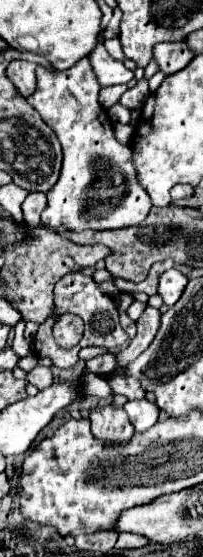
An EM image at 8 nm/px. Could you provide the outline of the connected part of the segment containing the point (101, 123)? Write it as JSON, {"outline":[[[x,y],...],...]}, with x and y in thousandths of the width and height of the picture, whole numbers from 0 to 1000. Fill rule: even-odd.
{"outline":[[[433,104],[384,108],[355,122],[315,126],[315,129],[246,129],[207,118],[177,122],[177,165],[158,165],[128,180],[148,190],[167,190],[187,197],[187,205],[207,208],[207,215],[276,237],[305,269],[315,269],[315,291],[305,291],[305,309],[296,320],[276,327],[276,334],[227,348],[236,352],[236,370],[207,381],[207,402],[227,406],[335,406],[345,413],[571,413],[571,409],[621,409],[621,406],[660,406],[690,402],[739,373],[739,352],[719,352],[719,345],[690,338],[690,330],[660,323],[660,298],[640,294],[640,266],[631,262],[591,262],[591,255],[571,255],[562,237],[552,237],[552,223],[542,212],[522,208],[512,194],[483,183],[483,162],[493,151],[463,144],[463,129],[453,118],[433,111]]]}

